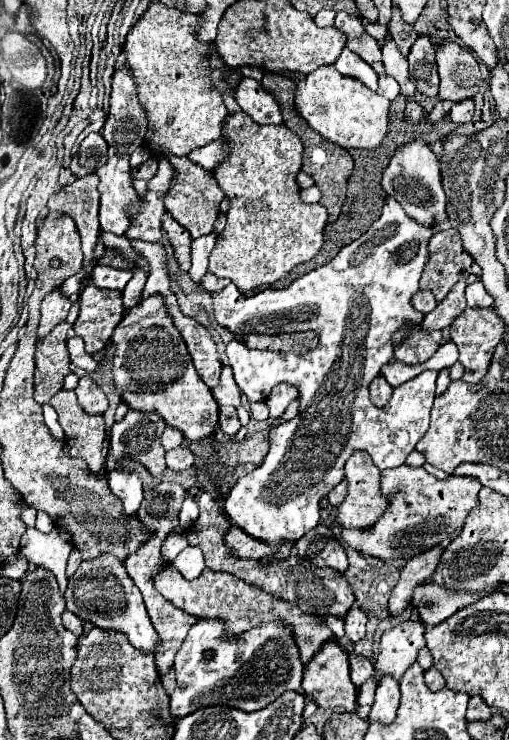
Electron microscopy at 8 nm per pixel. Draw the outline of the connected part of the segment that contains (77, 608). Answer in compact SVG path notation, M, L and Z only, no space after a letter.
M100 555L88 561L82 561L78 571L68 579L66 587L66 603L68 611L74 615L90 621L92 625L100 629L110 631L122 631L128 635L130 643L140 651L156 651L156 631L152 629L152 623L148 621L148 613L144 609L142 593L130 579L130 575L124 569L124 563L114 555Z

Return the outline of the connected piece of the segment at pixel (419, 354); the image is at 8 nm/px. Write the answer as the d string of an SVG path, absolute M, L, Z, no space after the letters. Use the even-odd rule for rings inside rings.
M412 323L402 325L400 333L392 335L394 359L408 365L424 363L426 359L430 359L440 347L440 339L442 339L442 331L428 333L422 329L422 325L412 325ZM400 333L410 333L410 335L400 343Z

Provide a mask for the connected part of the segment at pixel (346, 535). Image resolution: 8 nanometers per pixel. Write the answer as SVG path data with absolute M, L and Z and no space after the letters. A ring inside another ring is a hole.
M394 467L382 473L382 491L390 499L388 511L376 521L374 527L366 531L342 529L342 539L356 551L372 555L378 559L404 559L422 553L434 545L448 543L454 533L464 525L468 513L478 505L480 481L474 477L456 477L436 479L426 473L424 467Z

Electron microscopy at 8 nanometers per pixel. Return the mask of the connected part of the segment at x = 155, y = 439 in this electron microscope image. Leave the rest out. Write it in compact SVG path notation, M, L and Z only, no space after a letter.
M128 409L124 419L114 423L114 427L112 427L110 447L112 447L112 453L114 453L116 461L120 461L120 459L136 459L154 477L158 477L158 479L164 477L166 475L166 461L164 461L164 447L162 447L162 441L160 441L160 435L162 435L164 429L166 429L166 423L156 411Z

